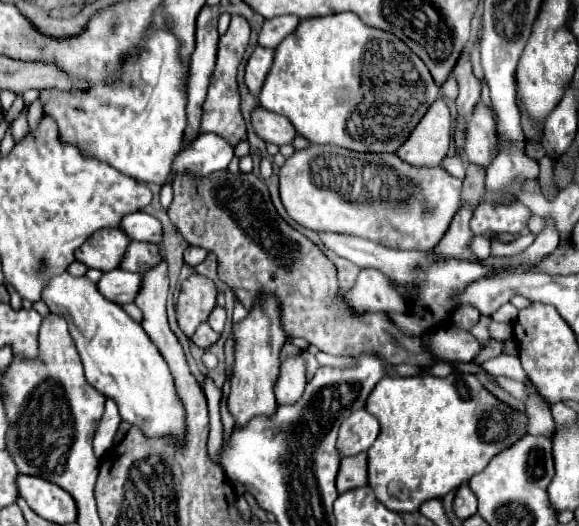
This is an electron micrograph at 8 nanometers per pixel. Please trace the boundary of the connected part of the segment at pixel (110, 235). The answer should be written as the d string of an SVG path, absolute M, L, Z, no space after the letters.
M120 228L96 230L96 234L92 234L92 238L88 238L80 250L76 250L76 260L102 272L114 270L118 268L128 242L128 236Z

